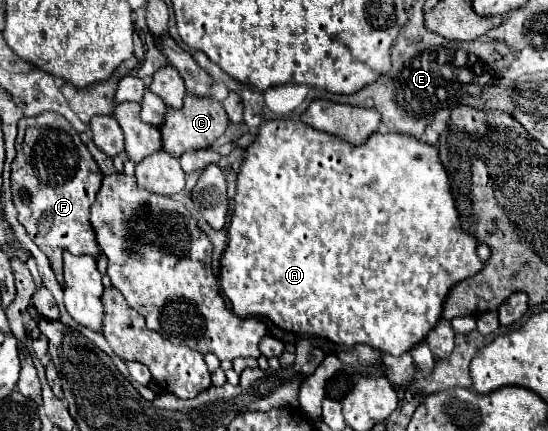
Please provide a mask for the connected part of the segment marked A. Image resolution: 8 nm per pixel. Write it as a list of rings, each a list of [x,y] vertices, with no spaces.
[[[276,118],[276,120],[266,120],[260,124],[258,128],[258,134],[254,138],[254,142],[244,150],[244,160],[242,160],[242,166],[240,166],[240,172],[238,172],[238,180],[236,180],[236,196],[234,196],[234,214],[230,218],[230,226],[228,226],[228,244],[226,244],[226,250],[222,254],[222,262],[220,262],[220,290],[226,294],[226,298],[230,300],[232,304],[232,310],[234,314],[246,318],[246,316],[266,316],[270,318],[276,326],[280,326],[282,330],[288,330],[288,332],[294,332],[294,334],[308,334],[308,336],[318,336],[318,338],[326,338],[338,346],[346,346],[346,348],[352,348],[356,344],[368,344],[372,346],[374,350],[380,350],[384,354],[392,354],[392,356],[398,356],[398,354],[404,354],[408,350],[412,350],[418,342],[424,342],[428,332],[436,326],[436,322],[440,320],[442,316],[442,304],[448,296],[448,292],[452,290],[452,286],[460,280],[466,280],[468,276],[474,276],[478,274],[484,264],[480,262],[478,254],[476,254],[476,248],[478,248],[478,242],[466,234],[460,226],[460,220],[458,220],[458,208],[456,208],[456,202],[454,202],[454,196],[452,196],[452,190],[450,190],[450,180],[448,180],[448,174],[438,158],[438,150],[432,146],[432,144],[426,144],[426,142],[420,142],[418,138],[410,136],[410,134],[394,134],[394,132],[388,132],[388,134],[370,134],[368,140],[364,140],[362,144],[358,146],[352,146],[336,136],[330,136],[326,132],[320,132],[316,128],[310,128],[306,126],[304,122],[294,122],[290,118]]]

